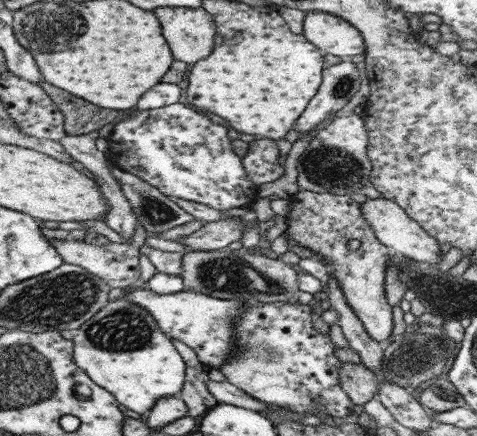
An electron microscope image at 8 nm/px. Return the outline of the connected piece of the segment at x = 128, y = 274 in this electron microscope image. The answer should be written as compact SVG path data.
M136 220L130 244L109 242L104 246L98 246L87 243L85 240L74 240L72 238L65 238L63 240L50 238L47 240L59 254L62 263L78 265L86 269L89 273L96 275L100 280L103 280L110 288L113 288L126 287L139 279L140 273L137 265L137 258L140 253L140 247L145 244L144 239L146 236L143 227L141 227L139 221Z

